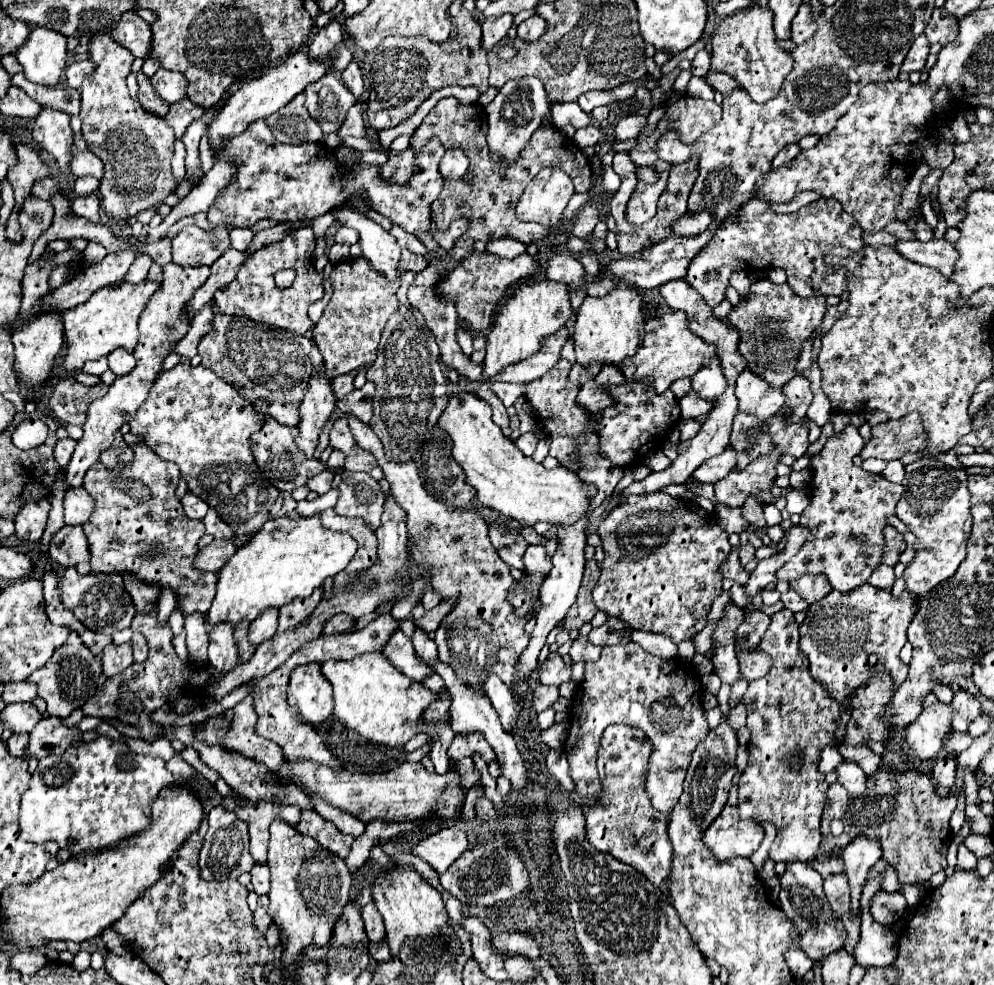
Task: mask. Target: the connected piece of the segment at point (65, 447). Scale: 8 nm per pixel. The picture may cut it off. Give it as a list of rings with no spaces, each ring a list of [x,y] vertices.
[[[64,438],[64,440],[58,440],[56,448],[54,448],[54,460],[64,468],[68,462],[70,462],[70,456],[74,452],[74,446],[76,442],[72,438]]]

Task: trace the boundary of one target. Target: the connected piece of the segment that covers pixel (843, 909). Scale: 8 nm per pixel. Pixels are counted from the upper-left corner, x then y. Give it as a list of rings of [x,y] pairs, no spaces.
[[[834,874],[824,880],[824,892],[828,896],[828,902],[832,904],[832,912],[836,912],[836,918],[844,922],[846,928],[846,952],[854,954],[854,946],[860,936],[860,910],[858,914],[850,912],[850,886],[844,874]]]

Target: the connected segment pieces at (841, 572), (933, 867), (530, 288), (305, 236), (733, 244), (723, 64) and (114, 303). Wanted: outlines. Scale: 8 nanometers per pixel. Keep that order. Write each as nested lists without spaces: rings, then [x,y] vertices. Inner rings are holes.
[[[848,424],[844,432],[832,434],[822,452],[810,458],[812,498],[810,506],[800,514],[800,526],[808,528],[808,540],[802,548],[776,572],[778,580],[796,580],[804,574],[824,574],[834,590],[850,592],[868,582],[874,568],[882,562],[882,528],[886,516],[894,514],[896,502],[904,488],[880,474],[870,474],[856,466],[852,458],[864,446],[858,428]]]
[[[886,766],[874,770],[870,778],[876,782],[874,788],[866,788],[862,796],[852,800],[848,792],[838,784],[830,784],[826,792],[826,806],[822,812],[822,846],[820,850],[828,856],[832,856],[832,848],[846,848],[848,842],[852,842],[856,836],[866,836],[872,840],[880,840],[882,844],[882,858],[888,864],[894,864],[894,870],[898,874],[898,880],[902,884],[920,884],[924,880],[930,880],[932,874],[940,872],[946,868],[946,852],[948,844],[952,840],[950,832],[950,816],[957,805],[957,794],[952,793],[948,798],[940,798],[934,792],[934,784],[930,782],[928,776],[918,774],[912,768],[906,768],[904,772],[900,770],[890,770]]]
[[[536,280],[536,282],[522,282],[510,298],[498,308],[496,322],[486,336],[486,358],[484,358],[484,376],[494,376],[502,368],[524,360],[540,350],[544,336],[554,334],[562,326],[566,326],[568,318],[572,316],[570,300],[568,300],[568,286],[564,282],[554,280]]]
[[[300,228],[290,232],[284,240],[254,252],[252,258],[240,268],[236,280],[216,292],[214,302],[218,306],[218,312],[230,316],[246,316],[254,322],[264,322],[268,326],[286,328],[298,335],[304,335],[304,332],[312,326],[308,318],[308,306],[324,296],[322,272],[318,272],[312,266],[312,252],[316,246],[314,238],[316,236],[312,228]],[[280,268],[292,268],[296,272],[294,284],[286,290],[280,290],[274,284],[274,274]]]
[[[820,198],[792,214],[776,214],[770,210],[766,202],[748,200],[742,206],[736,222],[724,222],[716,232],[712,242],[696,256],[688,268],[686,282],[700,292],[708,306],[720,304],[724,300],[724,292],[730,286],[728,278],[736,270],[746,270],[752,276],[766,276],[772,268],[782,268],[788,276],[790,288],[800,298],[810,296],[840,296],[846,290],[844,270],[832,272],[824,264],[824,256],[836,248],[844,246],[850,250],[864,248],[862,228],[840,208],[838,200]]]
[[[762,6],[742,8],[736,14],[720,20],[712,32],[712,64],[714,72],[732,76],[756,102],[766,102],[780,92],[780,86],[794,66],[792,56],[776,44],[772,28],[772,12]]]
[[[144,280],[140,284],[124,282],[120,288],[106,286],[100,288],[100,292],[96,292],[96,296],[92,296],[88,302],[62,312],[60,318],[64,324],[64,350],[60,366],[66,372],[80,372],[84,362],[108,356],[116,348],[126,348],[128,352],[134,352],[140,314],[150,296],[158,290],[158,286],[160,284],[152,280]]]

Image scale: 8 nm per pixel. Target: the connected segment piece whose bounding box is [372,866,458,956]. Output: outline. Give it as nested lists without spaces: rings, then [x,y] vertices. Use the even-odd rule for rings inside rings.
[[[394,866],[392,870],[386,870],[386,876],[380,884],[372,886],[372,902],[376,904],[378,912],[384,916],[386,924],[386,936],[392,950],[392,956],[400,952],[400,946],[408,936],[428,936],[428,934],[448,934],[452,948],[458,948],[458,940],[448,924],[448,912],[444,908],[442,896],[438,890],[434,890],[420,872],[414,868],[400,868]]]

